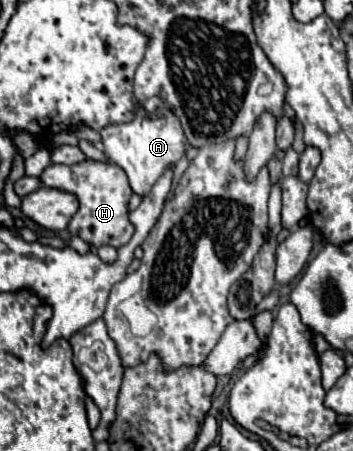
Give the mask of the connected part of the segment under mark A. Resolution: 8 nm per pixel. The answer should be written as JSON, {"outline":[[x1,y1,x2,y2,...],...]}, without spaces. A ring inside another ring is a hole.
{"outline":[[140,108,136,118,130,124,110,124,100,130,100,136,104,142,104,154,108,156,108,160,118,164,126,172,132,192,140,196,148,196,154,182,166,170,174,168,186,150,182,128,178,126,178,118,174,118,170,110,166,110,164,116,160,114,148,116,144,108]]}

